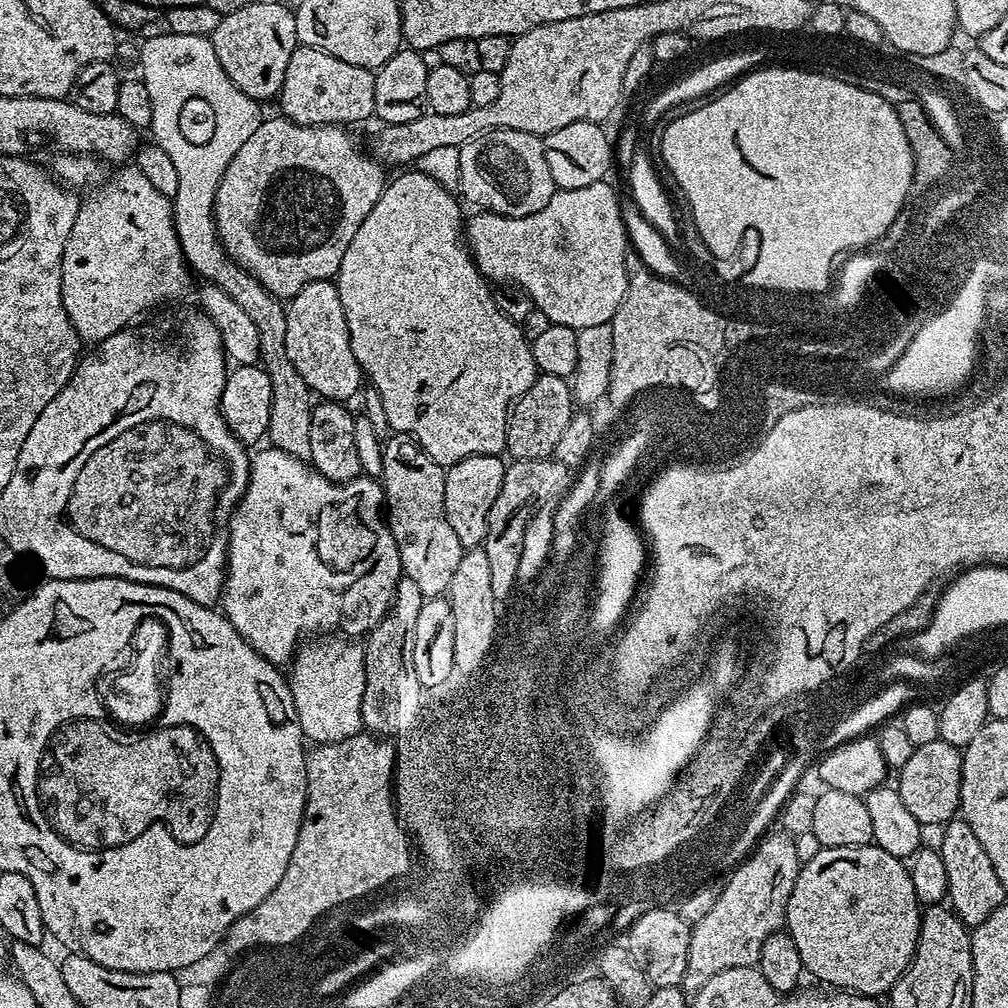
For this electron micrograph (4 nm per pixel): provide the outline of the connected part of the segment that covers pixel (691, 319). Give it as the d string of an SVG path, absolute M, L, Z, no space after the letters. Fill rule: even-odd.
M633 250L626 254L626 282L626 294L610 321L614 354L610 362L607 403L619 410L639 391L649 389L648 384L688 384L688 388L704 388L704 384L716 376L716 352L720 352L720 324L716 324L716 316L705 312L705 307L696 304L682 286L674 286L656 276Z

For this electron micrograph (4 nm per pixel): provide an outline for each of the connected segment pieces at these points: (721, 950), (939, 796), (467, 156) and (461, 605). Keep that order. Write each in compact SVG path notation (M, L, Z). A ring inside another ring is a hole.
M776 830L773 836L765 835L747 859L735 866L728 877L733 876L724 889L719 889L710 914L691 925L690 954L686 958L686 974L682 985L684 992L696 993L722 970L759 965L764 941L781 931L786 924L784 915L802 867L802 855L796 849L796 844L793 837Z
M939 739L926 742L926 746L913 748L906 766L898 770L900 781L895 781L894 786L900 792L903 804L910 810L910 814L914 814L914 818L918 818L921 826L943 826L959 813L963 761L961 749Z
M491 128L459 150L462 174L458 192L465 201L477 204L477 209L503 216L534 214L558 191L550 166L546 166L544 141L539 136L522 130Z
M483 547L467 549L454 570L454 578L446 593L454 614L454 662L461 673L466 674L472 664L480 664L480 656L488 649L489 640L498 636L496 607L498 601L494 586L490 586L490 565Z

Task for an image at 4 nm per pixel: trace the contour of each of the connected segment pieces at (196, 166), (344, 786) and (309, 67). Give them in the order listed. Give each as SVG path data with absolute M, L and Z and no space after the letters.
M170 32L143 41L139 46L139 75L154 106L151 139L166 150L178 174L178 194L172 200L172 217L184 260L195 275L197 272L202 276L203 281L230 294L230 298L246 310L254 326L258 326L255 343L260 349L262 367L268 371L272 383L267 439L271 447L291 456L307 458L310 454L310 414L314 396L304 385L302 374L298 374L298 370L294 370L288 361L285 305L277 297L270 296L245 268L239 268L228 257L216 233L214 218L218 182L222 182L222 174L226 174L230 158L234 158L246 138L258 130L262 119L261 105L242 94L242 90L230 82L230 74L222 70L218 54L214 54L214 46L207 36Z
M361 730L350 738L342 738L342 742L317 744L307 753L306 806L298 842L294 846L294 854L290 854L286 874L282 874L282 882L278 882L278 886L274 886L274 890L266 894L266 898L253 912L247 912L232 923L220 945L209 956L198 958L194 965L194 982L198 986L212 988L219 985L232 970L228 965L228 956L232 956L232 952L239 952L240 948L248 947L248 944L263 943L264 940L269 943L292 940L321 909L328 908L328 905L344 900L345 897L364 892L365 889L372 888L372 885L380 884L401 872L405 865L404 840L392 821L392 809L388 800L388 775L392 773L395 762L395 747L387 739L367 730Z
M298 46L294 54L290 54L290 62L286 65L286 78L282 78L282 90L278 103L283 119L293 120L296 124L338 124L353 126L375 113L374 78L375 71L362 66L350 66L350 62L342 62L342 58L334 58L334 54L324 52L321 48L305 48Z

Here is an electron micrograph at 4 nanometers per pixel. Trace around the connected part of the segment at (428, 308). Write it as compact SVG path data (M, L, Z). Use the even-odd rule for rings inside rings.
M418 170L401 172L404 173L397 180L389 179L385 183L384 193L378 198L374 210L366 214L366 222L358 226L358 234L354 234L350 246L346 246L346 254L342 254L342 266L334 277L338 298L342 298L342 310L346 314L346 326L350 334L350 346L354 350L354 358L360 364L360 371L366 377L367 383L376 388L378 394L381 395L382 407L386 410L391 431L411 436L434 462L447 466L457 464L462 458L471 456L500 456L505 451L508 414L519 396L536 381L538 375L536 363L532 357L532 345L524 337L523 327L510 322L510 318L506 318L506 314L502 314L502 310L494 306L489 281L485 280L476 269L472 254L466 247L466 236L462 231L462 216L460 220L461 201L449 189L434 182L434 178Z

